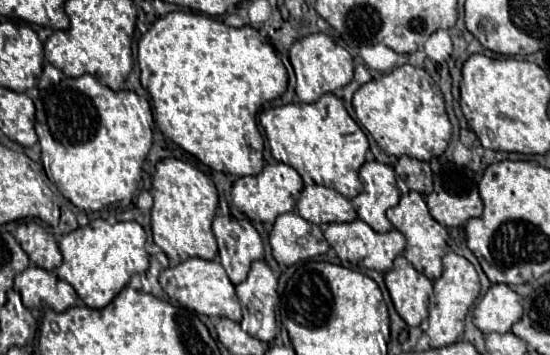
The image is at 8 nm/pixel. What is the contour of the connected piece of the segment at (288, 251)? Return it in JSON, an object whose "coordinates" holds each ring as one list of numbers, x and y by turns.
{"coordinates":[[295,211,283,213,275,219,269,243,279,265,295,265,329,251,329,243,319,225,305,221]]}

